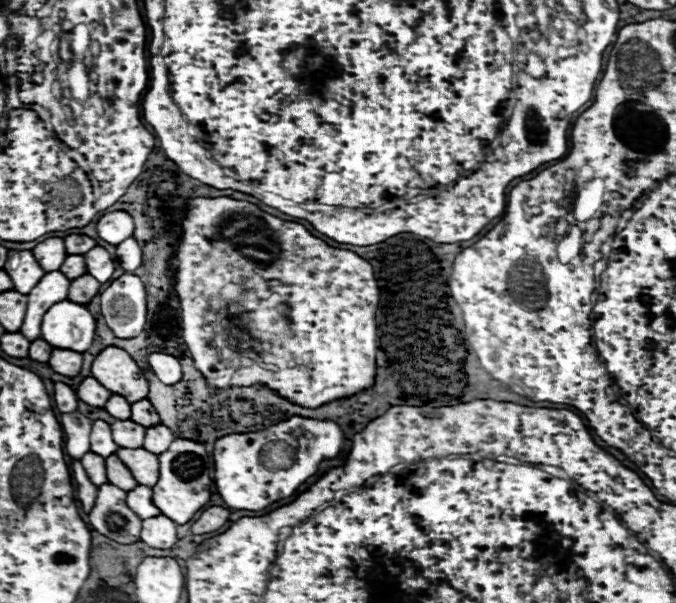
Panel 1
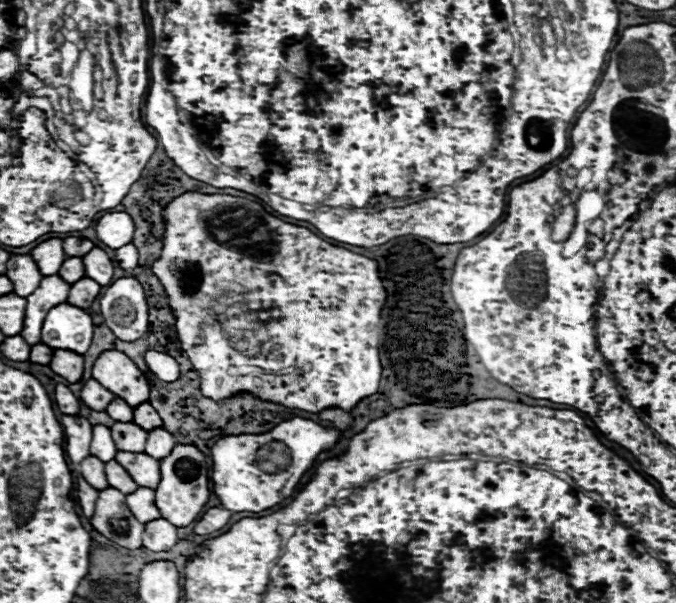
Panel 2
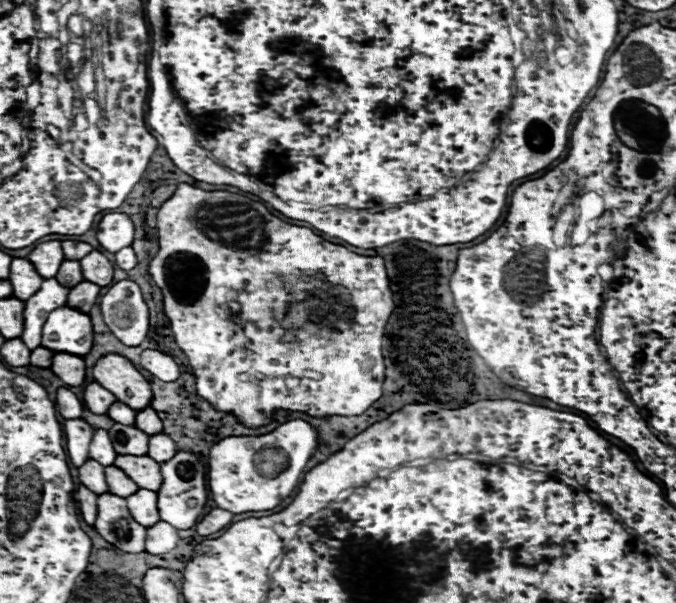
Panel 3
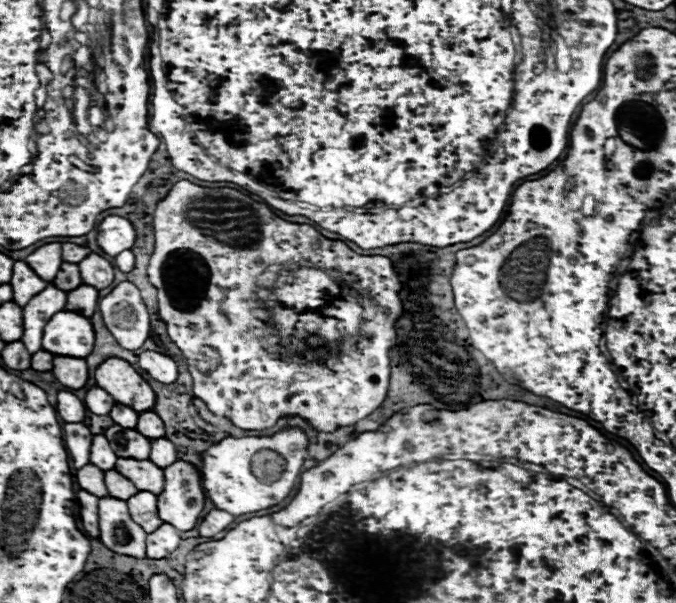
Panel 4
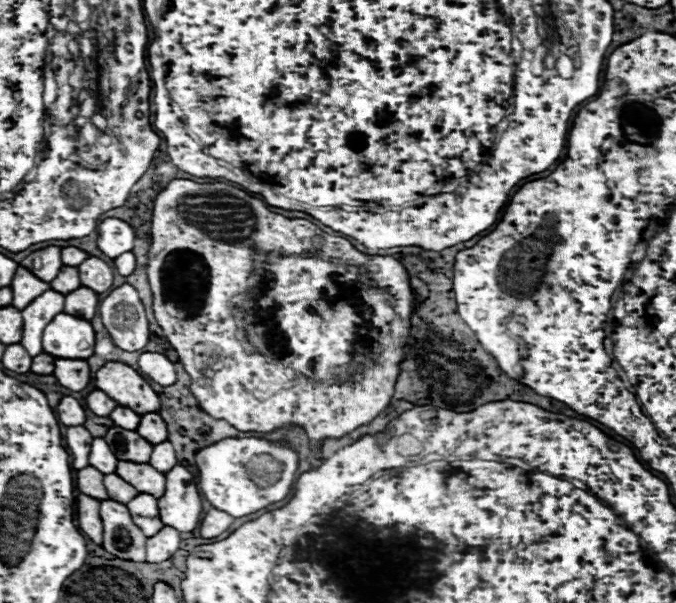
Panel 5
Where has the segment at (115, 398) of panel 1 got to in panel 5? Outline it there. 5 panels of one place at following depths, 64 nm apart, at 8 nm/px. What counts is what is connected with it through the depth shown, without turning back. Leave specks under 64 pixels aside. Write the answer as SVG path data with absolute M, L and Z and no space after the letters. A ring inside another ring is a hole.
M116 406L116 408L112 410L110 418L112 418L112 422L114 422L116 426L126 428L126 430L136 430L138 424L140 424L140 416L138 416L134 410L126 408L126 406Z

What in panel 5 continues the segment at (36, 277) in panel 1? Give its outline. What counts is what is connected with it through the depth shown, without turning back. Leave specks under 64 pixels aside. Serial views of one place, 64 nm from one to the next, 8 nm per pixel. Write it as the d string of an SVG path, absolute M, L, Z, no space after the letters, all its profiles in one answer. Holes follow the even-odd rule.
M18 264L16 274L14 274L14 282L10 286L12 286L12 292L14 292L12 306L16 306L18 310L24 310L36 296L40 296L42 292L46 292L50 288L48 282L42 282L40 278L36 278L22 264Z

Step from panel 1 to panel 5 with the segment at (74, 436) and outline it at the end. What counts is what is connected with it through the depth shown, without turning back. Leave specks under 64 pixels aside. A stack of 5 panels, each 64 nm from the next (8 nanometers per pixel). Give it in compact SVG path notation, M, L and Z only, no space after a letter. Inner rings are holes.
M84 426L66 428L66 448L68 448L74 470L82 470L88 466L90 444L92 444L92 434Z

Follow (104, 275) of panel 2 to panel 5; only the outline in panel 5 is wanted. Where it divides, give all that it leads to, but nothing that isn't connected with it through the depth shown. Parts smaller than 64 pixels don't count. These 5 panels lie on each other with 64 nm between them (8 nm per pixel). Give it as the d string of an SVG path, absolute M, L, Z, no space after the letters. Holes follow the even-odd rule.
M88 256L86 262L82 262L78 266L78 272L80 272L82 286L92 288L96 294L102 294L104 290L108 290L112 286L112 280L114 280L112 268L96 256Z

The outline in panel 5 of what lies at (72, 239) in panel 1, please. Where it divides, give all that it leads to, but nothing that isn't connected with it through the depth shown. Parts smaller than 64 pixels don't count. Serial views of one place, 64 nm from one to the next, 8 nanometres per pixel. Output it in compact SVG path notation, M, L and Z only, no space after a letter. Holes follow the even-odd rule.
M66 246L66 248L62 248L62 262L64 262L66 266L78 266L78 264L82 264L86 258L88 258L88 252L84 252L84 250L76 248L76 246Z

